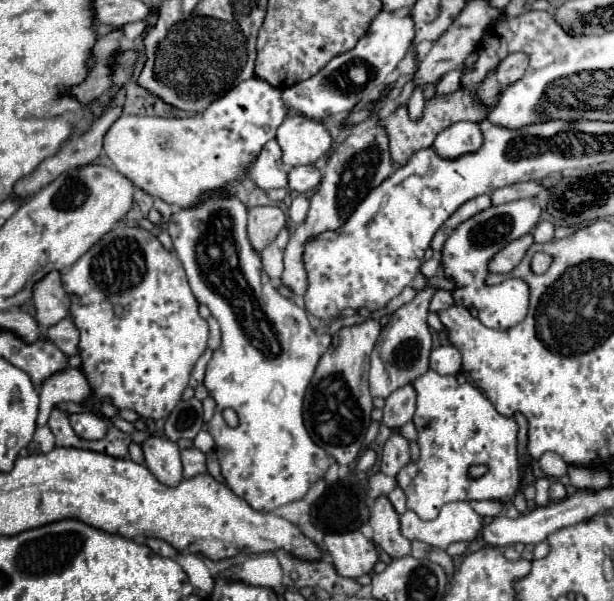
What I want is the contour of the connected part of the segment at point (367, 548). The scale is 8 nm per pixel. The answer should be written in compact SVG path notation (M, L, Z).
M361 531L325 535L323 543L333 559L337 573L343 577L357 579L365 573L373 573L373 567L379 561L377 545L371 539L365 539Z

